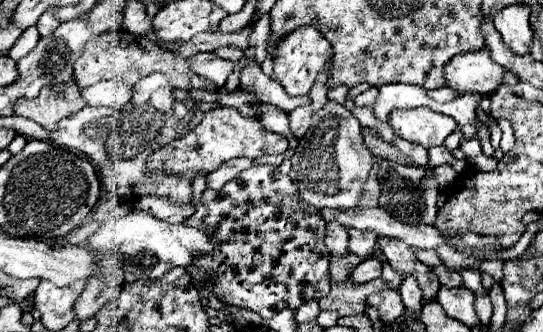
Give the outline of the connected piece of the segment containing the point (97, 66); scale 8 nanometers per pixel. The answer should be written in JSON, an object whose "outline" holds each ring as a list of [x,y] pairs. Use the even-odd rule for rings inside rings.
{"outline":[[[126,30],[104,32],[104,34],[100,34],[100,38],[102,38],[102,42],[90,46],[88,54],[84,52],[84,56],[80,56],[80,60],[74,64],[74,78],[78,80],[80,86],[92,86],[106,78],[120,78],[128,86],[134,86],[138,80],[146,78],[152,72],[164,72],[170,76],[172,86],[176,86],[180,90],[206,90],[206,92],[218,90],[212,81],[192,74],[186,58],[172,54],[168,50],[160,50],[148,40],[136,40]],[[102,46],[106,46],[106,48],[102,48]]]}

